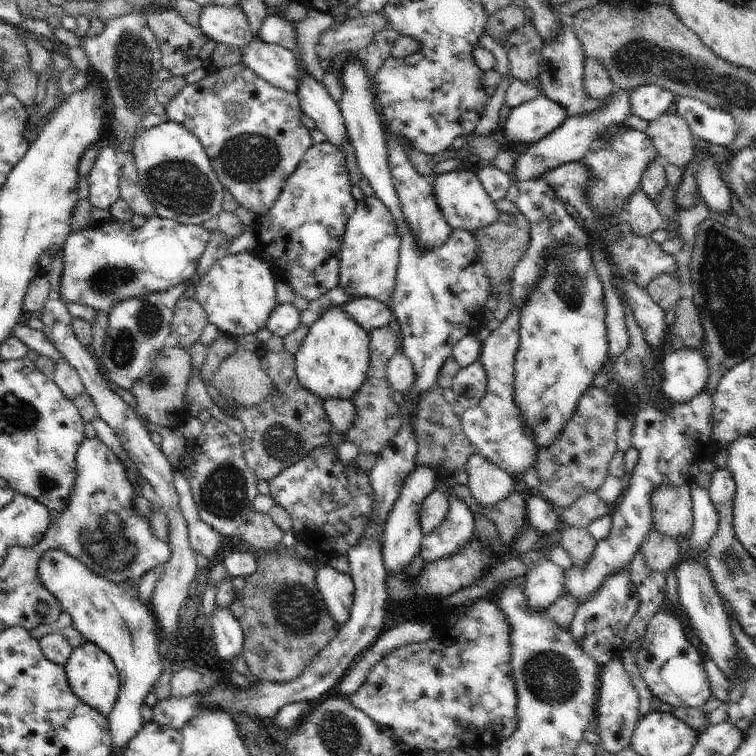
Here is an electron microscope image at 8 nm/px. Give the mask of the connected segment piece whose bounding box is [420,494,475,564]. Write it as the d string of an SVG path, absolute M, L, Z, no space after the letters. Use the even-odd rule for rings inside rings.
M450 494L448 501L446 520L433 532L423 536L420 557L424 564L462 552L462 548L473 539L475 519L472 510L456 494Z

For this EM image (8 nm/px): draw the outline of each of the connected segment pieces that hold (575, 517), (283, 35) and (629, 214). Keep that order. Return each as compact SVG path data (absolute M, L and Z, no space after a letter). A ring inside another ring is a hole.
M586 492L562 512L561 523L563 526L584 529L592 522L609 515L609 510L610 508L598 498L597 492Z
M267 15L260 26L258 39L298 53L296 26L296 22L290 22L278 15Z
M642 188L630 196L624 220L638 238L650 238L652 232L663 226L663 218L655 204L644 194Z

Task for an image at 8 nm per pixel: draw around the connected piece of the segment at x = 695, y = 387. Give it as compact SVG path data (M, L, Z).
M682 348L666 353L664 374L657 385L672 404L684 404L698 396L708 382L708 362L700 350Z

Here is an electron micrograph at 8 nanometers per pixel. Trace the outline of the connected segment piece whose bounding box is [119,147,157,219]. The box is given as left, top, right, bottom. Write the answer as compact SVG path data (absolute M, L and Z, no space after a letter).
M132 147L124 155L121 154L121 163L119 198L122 198L135 214L142 214L146 219L150 216L157 216L156 210L151 206L146 194L142 191Z

